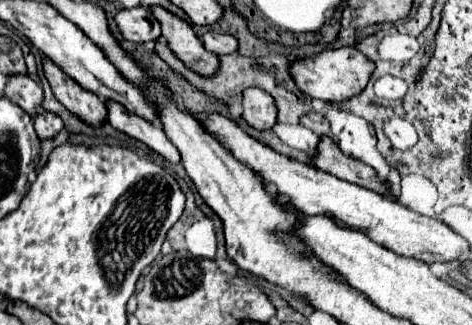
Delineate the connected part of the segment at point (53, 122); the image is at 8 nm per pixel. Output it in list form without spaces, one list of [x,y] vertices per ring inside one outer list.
[[[45,110],[39,112],[39,116],[35,116],[33,124],[35,124],[35,132],[37,132],[39,140],[51,140],[63,128],[63,122],[59,120],[59,116],[55,116],[51,112],[45,112]]]

